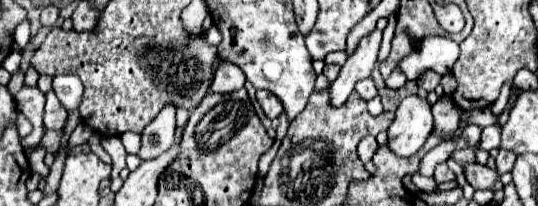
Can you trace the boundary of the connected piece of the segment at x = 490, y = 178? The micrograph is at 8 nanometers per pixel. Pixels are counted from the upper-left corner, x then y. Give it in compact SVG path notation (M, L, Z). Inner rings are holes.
M469 162L463 166L463 174L467 178L467 182L475 188L475 190L485 190L491 188L497 182L497 174L495 170L479 164L479 162Z

